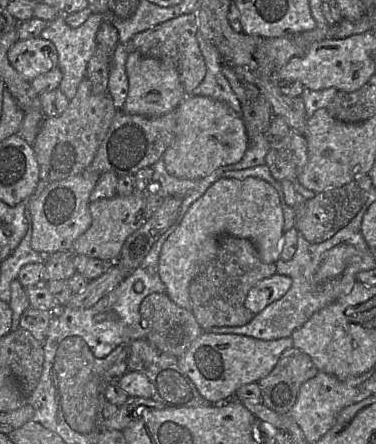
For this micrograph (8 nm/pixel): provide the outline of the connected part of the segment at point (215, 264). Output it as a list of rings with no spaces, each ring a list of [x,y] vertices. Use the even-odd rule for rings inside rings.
[[[222,236],[215,256],[200,267],[191,281],[189,294],[192,313],[203,329],[213,327],[239,327],[248,324],[255,316],[245,305],[250,290],[261,280],[277,274],[274,263],[261,261],[256,246],[245,238]]]

